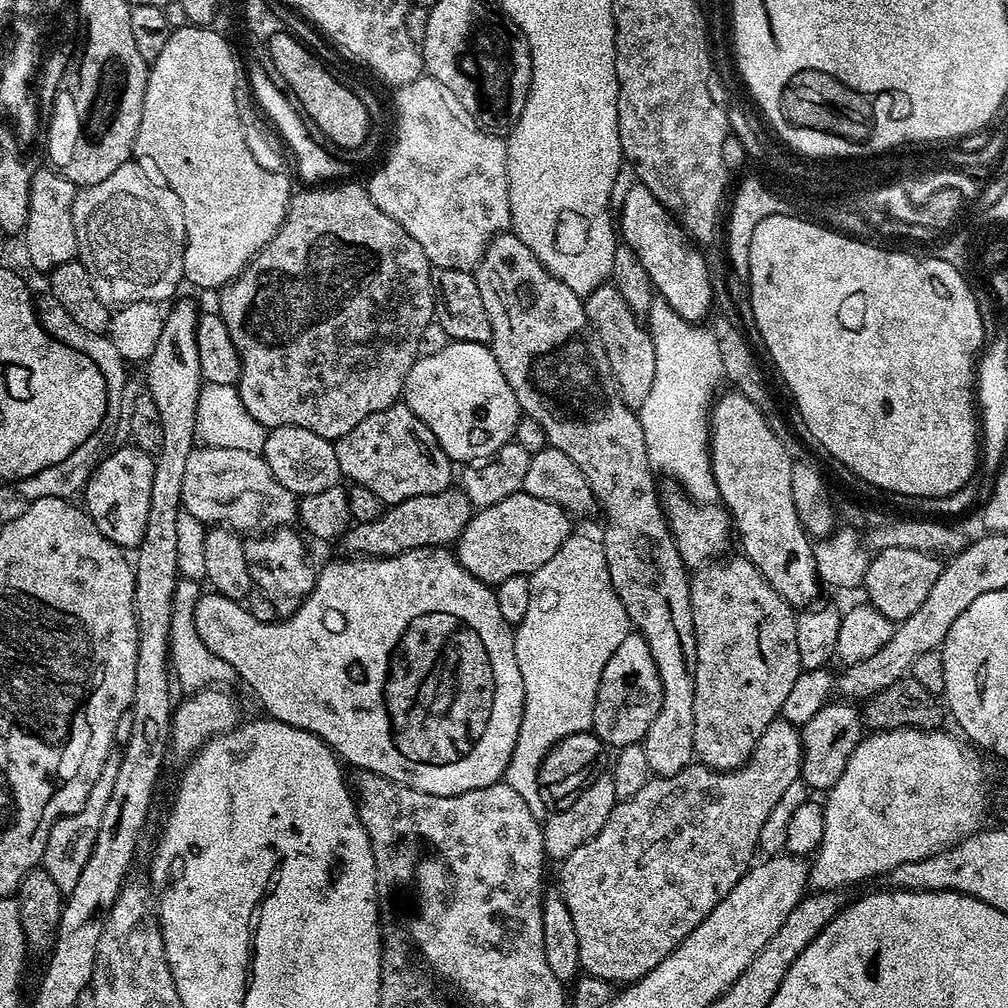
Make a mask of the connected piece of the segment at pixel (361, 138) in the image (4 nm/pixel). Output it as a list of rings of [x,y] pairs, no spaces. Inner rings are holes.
[[[288,30],[274,34],[266,41],[268,56],[275,75],[282,81],[283,87],[290,93],[291,99],[298,105],[299,111],[306,117],[307,123],[319,135],[324,135],[329,145],[337,144],[340,148],[360,148],[368,140],[368,108],[364,100],[352,88],[347,88],[306,45],[300,40],[295,40]]]

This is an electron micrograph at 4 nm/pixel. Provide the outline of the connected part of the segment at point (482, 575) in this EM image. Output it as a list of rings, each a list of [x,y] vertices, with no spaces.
[[[521,490],[510,498],[502,498],[502,502],[494,502],[494,506],[486,506],[473,514],[466,530],[462,530],[460,539],[454,545],[454,555],[467,572],[489,586],[495,586],[506,578],[515,576],[531,577],[532,573],[546,566],[546,562],[550,562],[550,558],[558,554],[558,546],[562,546],[562,542],[566,542],[566,538],[573,535],[572,523],[573,517],[562,506],[546,498],[534,498],[529,492]]]

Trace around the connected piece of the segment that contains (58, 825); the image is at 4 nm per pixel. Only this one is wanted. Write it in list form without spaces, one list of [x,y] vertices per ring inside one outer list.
[[[113,754],[106,758],[102,766],[102,774],[98,774],[98,782],[90,790],[90,798],[86,798],[86,806],[78,810],[78,814],[70,814],[56,820],[50,830],[50,838],[46,842],[42,867],[54,880],[54,886],[60,893],[67,894],[74,890],[78,882],[78,876],[82,874],[82,866],[90,858],[94,850],[94,842],[98,838],[98,825],[102,822],[102,814],[106,811],[106,802],[110,799],[110,793],[114,790],[114,781],[118,778],[118,766],[121,757]]]

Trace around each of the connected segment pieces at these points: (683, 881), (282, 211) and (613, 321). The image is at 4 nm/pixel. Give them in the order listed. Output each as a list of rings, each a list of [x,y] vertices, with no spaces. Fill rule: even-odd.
[[[777,718],[764,732],[764,737],[756,743],[751,756],[741,763],[744,764],[741,768],[736,768],[733,772],[716,772],[720,770],[707,763],[693,762],[673,776],[649,778],[646,786],[638,790],[638,794],[617,802],[614,810],[610,810],[610,818],[606,818],[606,826],[602,826],[602,830],[598,830],[598,834],[590,838],[590,842],[578,846],[578,850],[574,850],[574,854],[567,856],[559,865],[558,891],[560,897],[564,899],[566,910],[570,910],[570,918],[574,918],[574,934],[578,934],[581,969],[589,976],[597,976],[600,980],[611,980],[617,985],[627,986],[633,980],[641,980],[650,970],[654,970],[654,966],[658,966],[658,962],[665,960],[704,921],[706,914],[710,914],[710,910],[714,910],[714,906],[718,906],[718,902],[722,902],[722,898],[726,898],[726,894],[730,894],[730,890],[734,890],[734,886],[744,877],[753,863],[752,855],[757,855],[762,826],[766,823],[766,818],[770,818],[770,810],[774,810],[783,792],[801,779],[800,767],[803,761],[804,747],[800,741],[800,728]]]
[[[212,26],[175,29],[162,54],[151,61],[134,152],[156,156],[156,164],[168,172],[168,180],[172,180],[176,192],[184,196],[184,212],[188,212],[186,235],[192,236],[192,244],[184,247],[184,280],[200,288],[219,290],[231,284],[274,238],[288,213],[294,187],[284,172],[266,170],[266,166],[254,158],[250,146],[246,146],[246,134],[234,98],[236,56],[214,29]]]
[[[608,282],[601,288],[594,289],[588,295],[584,300],[584,309],[591,327],[594,329],[595,339],[596,336],[600,339],[600,348],[604,351],[604,360],[608,363],[613,378],[616,379],[616,388],[620,391],[619,403],[633,410],[640,409],[642,402],[646,402],[646,398],[650,394],[650,385],[654,382],[654,342],[650,338],[647,327],[641,321],[640,324],[636,321],[639,320],[637,313],[630,310],[630,306],[624,301],[622,294],[618,294],[618,290]]]

